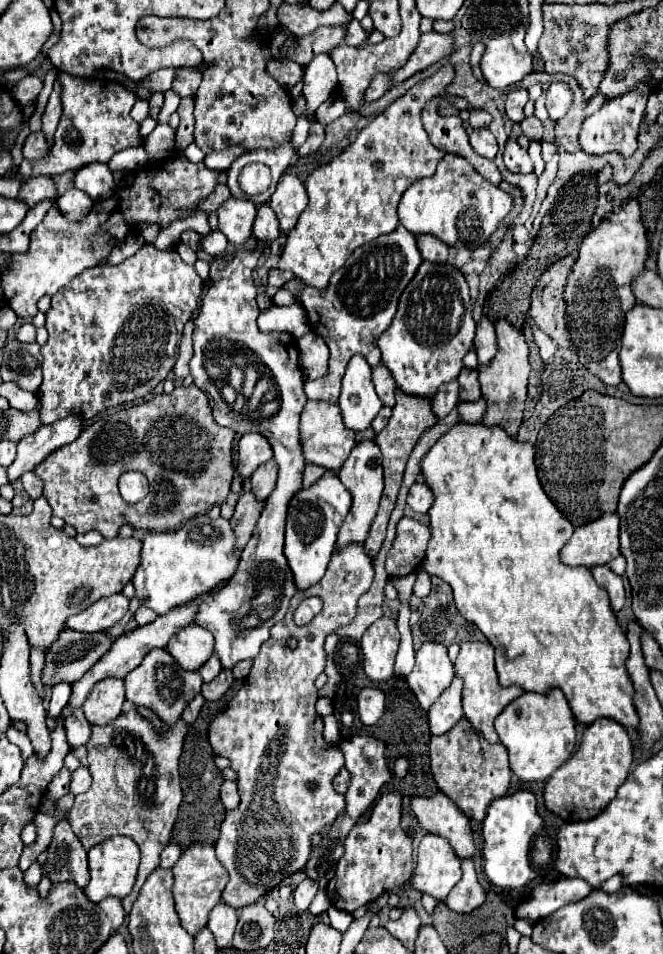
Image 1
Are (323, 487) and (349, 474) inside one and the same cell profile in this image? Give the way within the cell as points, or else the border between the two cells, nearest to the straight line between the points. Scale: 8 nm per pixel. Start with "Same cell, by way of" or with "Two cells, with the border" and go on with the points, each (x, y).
Two cells, with the border (336, 472), (342, 484), (345, 484), (346, 488), (350, 491), (352, 497), (350, 511), (338, 534), (337, 547)

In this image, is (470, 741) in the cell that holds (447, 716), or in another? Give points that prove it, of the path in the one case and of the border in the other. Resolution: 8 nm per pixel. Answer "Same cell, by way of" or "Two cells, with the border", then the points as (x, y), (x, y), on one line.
Two cells, with the border (431, 735), (441, 736), (442, 734), (449, 732), (460, 720), (462, 720), (462, 718), (464, 718)

